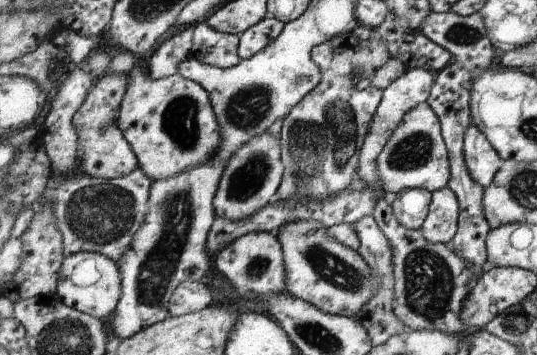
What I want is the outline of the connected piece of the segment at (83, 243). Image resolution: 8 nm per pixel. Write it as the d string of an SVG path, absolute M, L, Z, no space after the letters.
M140 167L134 172L115 180L92 178L84 172L70 173L62 182L51 177L51 184L38 202L30 206L30 210L40 210L46 194L52 194L50 200L56 204L54 214L58 216L58 226L63 231L64 254L73 252L100 252L110 256L119 263L120 258L132 248L136 233L143 228L148 216L148 202L154 181Z

